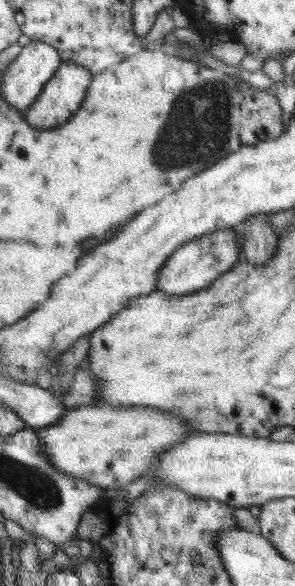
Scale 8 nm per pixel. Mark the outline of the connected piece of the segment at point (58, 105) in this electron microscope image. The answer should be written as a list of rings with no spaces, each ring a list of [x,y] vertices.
[[[61,62],[56,74],[43,89],[39,98],[26,109],[24,117],[36,128],[54,129],[72,118],[84,104],[85,95],[90,87],[91,72],[82,65],[73,62]]]

